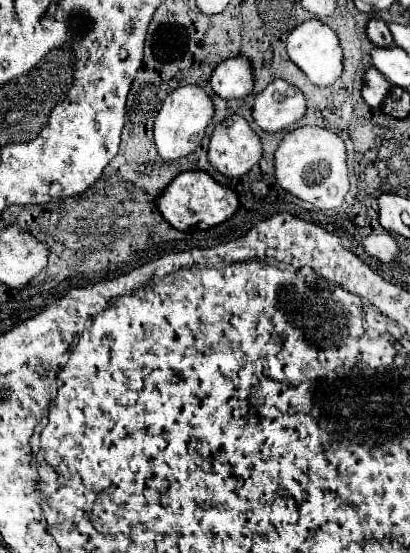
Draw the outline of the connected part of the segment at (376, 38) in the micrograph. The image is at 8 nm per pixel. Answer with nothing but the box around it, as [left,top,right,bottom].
[366,18,392,48]

